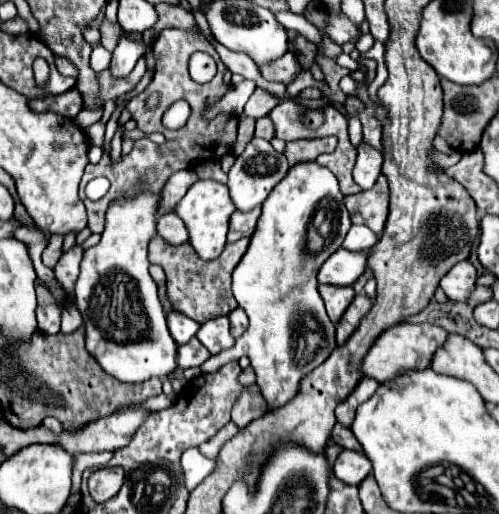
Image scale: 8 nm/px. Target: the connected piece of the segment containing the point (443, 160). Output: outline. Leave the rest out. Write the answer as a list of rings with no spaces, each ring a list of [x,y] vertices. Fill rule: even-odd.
[[[435,148],[429,152],[429,155],[434,163],[444,169],[455,165],[462,157],[462,153],[459,153],[459,151],[455,151],[452,155],[448,156],[442,152],[437,151]]]

